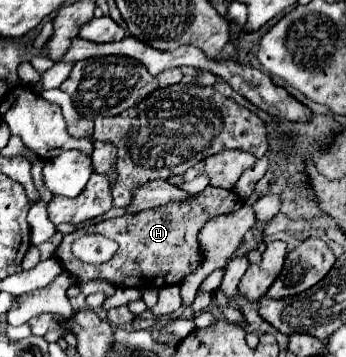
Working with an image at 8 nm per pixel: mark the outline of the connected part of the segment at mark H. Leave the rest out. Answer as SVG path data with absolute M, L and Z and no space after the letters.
M206 187L202 193L194 197L194 201L188 203L168 203L160 205L156 209L146 209L144 213L134 213L136 217L130 219L130 213L124 213L114 219L100 221L96 225L90 225L84 229L84 233L100 233L108 239L114 239L118 243L116 255L102 263L102 265L84 265L72 255L72 241L80 237L80 233L68 233L64 235L62 243L54 251L58 261L62 263L62 269L68 271L76 283L82 281L94 281L104 279L116 287L164 287L164 285L176 285L182 283L187 275L200 265L200 249L196 243L196 235L202 229L202 225L208 221L208 217L232 213L242 207L242 199L234 191L218 189L218 187Z

